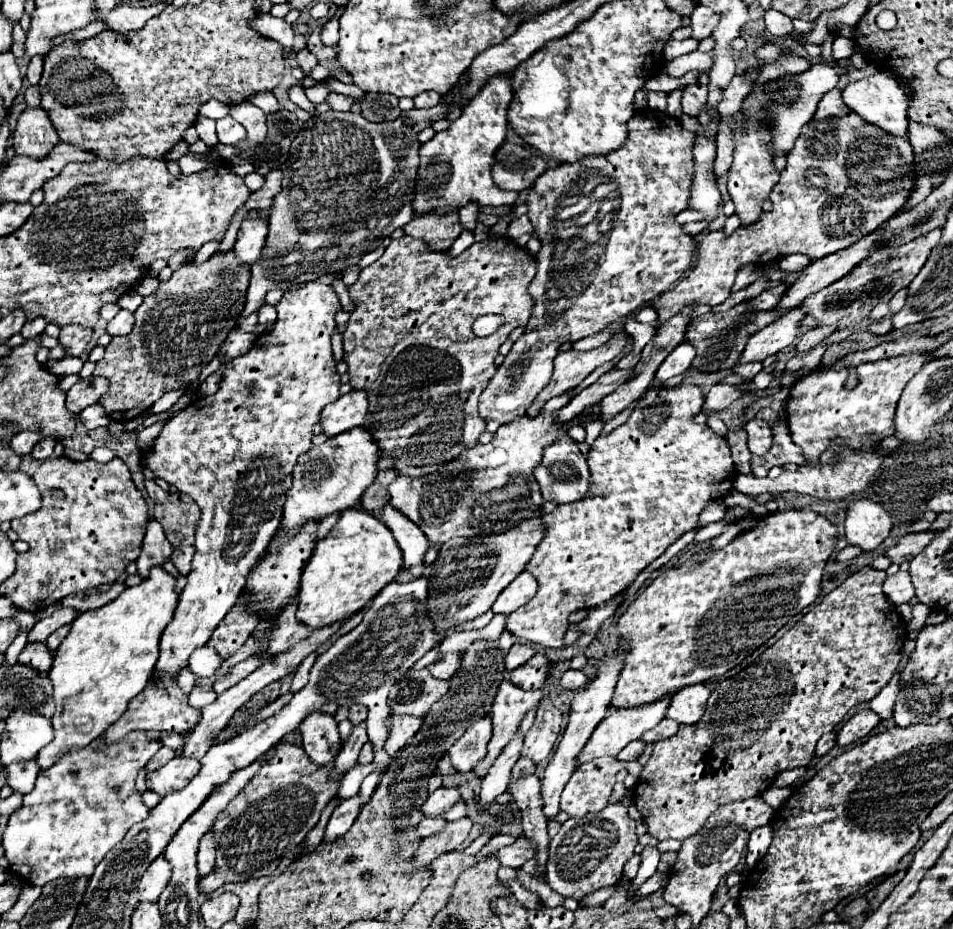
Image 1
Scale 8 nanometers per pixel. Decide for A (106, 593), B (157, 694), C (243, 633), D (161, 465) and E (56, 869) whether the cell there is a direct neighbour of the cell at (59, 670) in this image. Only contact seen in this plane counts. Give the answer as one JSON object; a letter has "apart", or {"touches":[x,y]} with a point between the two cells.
{"A":{"touches":[103,605]},"B":{"touches":[127,706]},"C":"apart","D":{"touches":[162,634]},"E":{"touches":[68,752]}}

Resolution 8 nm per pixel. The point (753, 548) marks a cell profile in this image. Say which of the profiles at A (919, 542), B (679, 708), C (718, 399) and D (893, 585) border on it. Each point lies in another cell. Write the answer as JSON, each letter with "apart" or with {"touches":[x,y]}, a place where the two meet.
{"A":"apart","B":{"touches":[686,685]},"C":"apart","D":"apart"}

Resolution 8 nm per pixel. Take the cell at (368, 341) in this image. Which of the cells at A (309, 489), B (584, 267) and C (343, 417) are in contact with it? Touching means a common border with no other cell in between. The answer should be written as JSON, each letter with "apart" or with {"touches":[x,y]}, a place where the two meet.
{"A":{"touches":[374,439]},"B":{"touches":[530,292]},"C":{"touches":[367,409]}}

